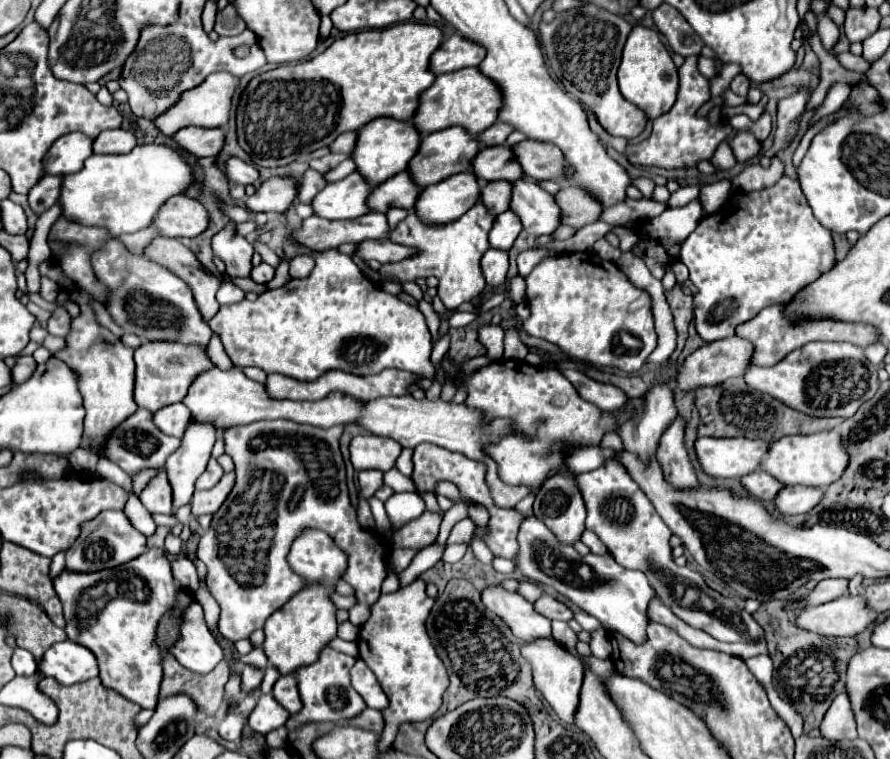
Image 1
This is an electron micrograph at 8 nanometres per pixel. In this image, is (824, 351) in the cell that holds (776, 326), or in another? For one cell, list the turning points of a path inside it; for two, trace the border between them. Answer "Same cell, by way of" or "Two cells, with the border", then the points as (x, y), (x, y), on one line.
Two cells, with the border (749, 367), (773, 366), (781, 362), (783, 357), (787, 356), (790, 352), (813, 341), (849, 342), (864, 349)

